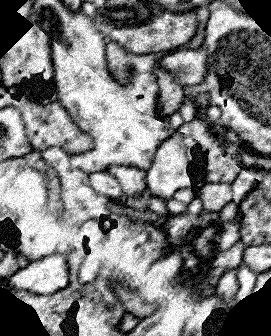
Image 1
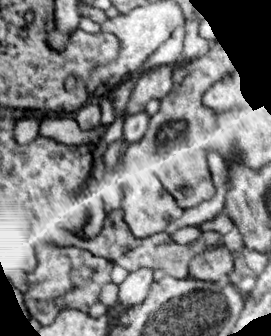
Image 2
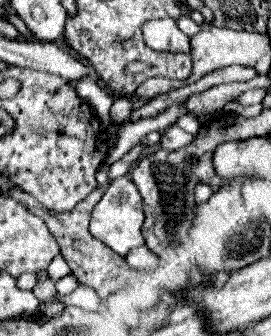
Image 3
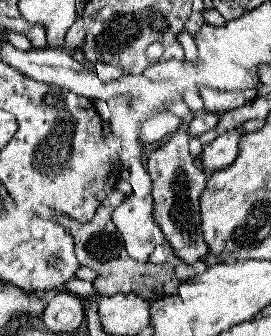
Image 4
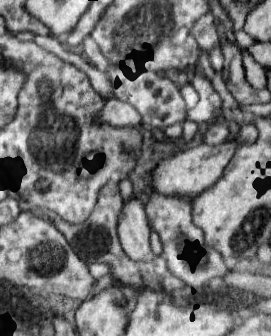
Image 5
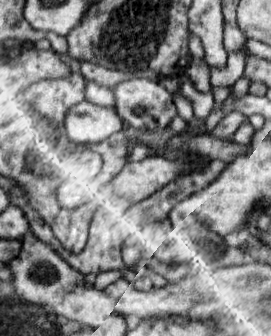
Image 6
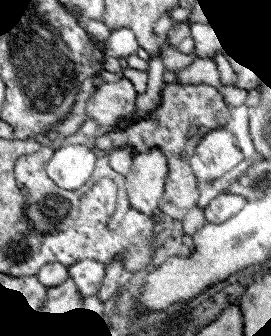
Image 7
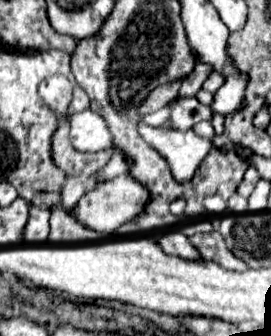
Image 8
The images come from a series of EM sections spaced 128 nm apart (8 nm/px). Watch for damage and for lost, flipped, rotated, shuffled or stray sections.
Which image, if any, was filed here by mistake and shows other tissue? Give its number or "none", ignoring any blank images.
none

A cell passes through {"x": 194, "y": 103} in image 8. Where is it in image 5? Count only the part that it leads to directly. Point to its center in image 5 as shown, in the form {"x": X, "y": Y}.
{"x": 158, "y": 100}

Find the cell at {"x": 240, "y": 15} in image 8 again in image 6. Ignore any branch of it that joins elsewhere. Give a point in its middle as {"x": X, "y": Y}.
{"x": 206, "y": 19}

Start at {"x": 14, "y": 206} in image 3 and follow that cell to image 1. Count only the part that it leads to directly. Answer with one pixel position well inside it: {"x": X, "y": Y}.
{"x": 270, "y": 212}

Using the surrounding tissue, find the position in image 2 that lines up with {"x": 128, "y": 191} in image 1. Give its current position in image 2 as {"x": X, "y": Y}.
{"x": 113, "y": 154}

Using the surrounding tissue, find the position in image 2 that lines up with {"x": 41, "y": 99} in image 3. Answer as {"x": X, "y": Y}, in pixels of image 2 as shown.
{"x": 16, "y": 152}

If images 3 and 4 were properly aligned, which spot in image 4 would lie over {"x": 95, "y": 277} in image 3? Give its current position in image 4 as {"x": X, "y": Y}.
{"x": 109, "y": 276}

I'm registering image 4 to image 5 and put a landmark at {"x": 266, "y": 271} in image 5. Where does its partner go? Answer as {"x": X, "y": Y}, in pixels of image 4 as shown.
{"x": 270, "y": 258}

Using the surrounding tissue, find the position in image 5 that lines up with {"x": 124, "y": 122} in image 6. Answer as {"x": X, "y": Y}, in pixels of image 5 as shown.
{"x": 137, "y": 120}

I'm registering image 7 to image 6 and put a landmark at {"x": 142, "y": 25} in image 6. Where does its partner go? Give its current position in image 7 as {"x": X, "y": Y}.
{"x": 43, "y": 54}

